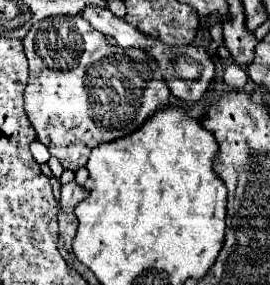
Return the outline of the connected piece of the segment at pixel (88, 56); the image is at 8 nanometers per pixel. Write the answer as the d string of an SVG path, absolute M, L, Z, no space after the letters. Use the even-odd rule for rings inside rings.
M55 16L33 24L23 38L23 48L29 60L29 82L23 94L27 118L37 130L37 140L49 148L51 156L61 160L65 170L75 172L85 168L89 152L95 146L135 132L155 112L171 104L171 92L163 82L155 60L141 50L117 48L105 34L91 28L91 24L81 16Z

